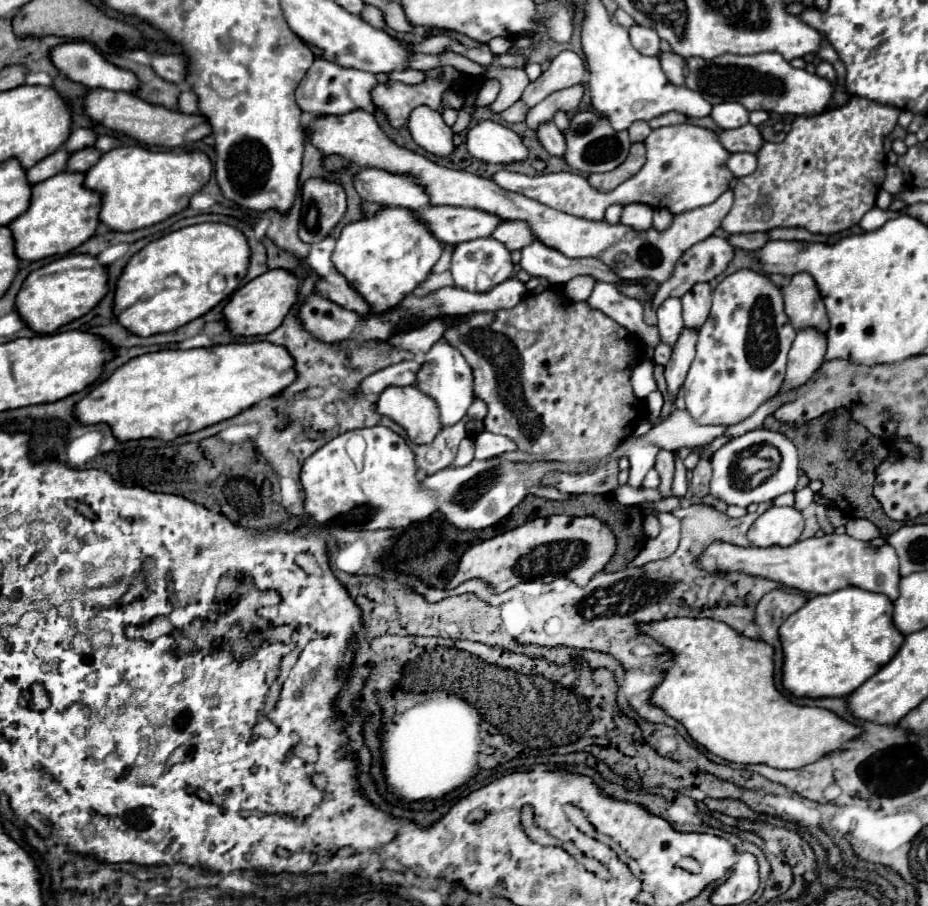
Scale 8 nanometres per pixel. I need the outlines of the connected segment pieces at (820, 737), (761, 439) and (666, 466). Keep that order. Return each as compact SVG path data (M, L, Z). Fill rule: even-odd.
M669 618L669 620L661 620L661 622L653 622L653 624L639 624L641 632L649 632L649 636L653 636L655 640L663 642L669 652L673 654L673 666L667 668L667 674L665 674L665 680L663 684L653 692L653 704L657 704L659 708L663 708L671 718L679 720L687 732L691 734L691 738L695 742L699 742L701 746L705 746L709 752L729 760L729 762L739 762L739 764L767 764L767 766L773 766L773 768L803 768L807 764L813 764L815 760L831 754L831 752L839 752L847 742L855 740L857 736L863 734L863 728L861 726L855 726L843 718L839 718L835 712L831 710L825 710L825 708L817 708L817 706L799 706L795 702L791 702L789 698L785 698L777 686L775 686L775 662L773 662L773 648L763 642L763 640L753 640L753 638L747 638L743 634L739 634L737 630L733 630L731 626L723 624L723 622L717 622L717 620L709 620L709 618L703 618L703 620L697 620L697 618Z
M757 428L753 432L747 432L731 442L727 442L725 446L721 446L713 458L711 458L711 466L713 466L713 478L711 478L711 492L717 500L725 502L725 504L737 504L737 506L743 506L747 508L751 502L769 502L785 492L793 492L795 490L795 484L799 480L799 470L793 466L793 452L797 452L795 444L779 434L779 432L773 432L773 430L767 430L767 428ZM763 446L773 446L779 450L781 454L781 462L779 462L779 468L773 470L773 472L755 472L755 474L745 474L745 470L741 470L739 462L743 458L749 458L749 456L755 456Z
M661 450L659 456L657 456L657 464L655 464L655 470L659 472L659 478L661 478L661 484L659 484L659 494L661 498L669 498L673 496L671 494L671 486L673 486L673 472L675 472L675 462L673 462L673 452L667 452L667 450Z

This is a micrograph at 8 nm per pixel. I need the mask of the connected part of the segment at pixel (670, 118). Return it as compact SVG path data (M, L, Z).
M667 112L663 116L657 116L653 120L649 120L649 126L651 128L661 128L661 126L671 126L671 124L683 124L687 122L687 116L685 114L679 114L679 112Z

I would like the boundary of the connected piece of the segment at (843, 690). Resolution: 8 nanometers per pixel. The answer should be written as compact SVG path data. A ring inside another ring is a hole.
M863 588L813 596L779 628L785 652L783 686L803 698L849 696L901 648L905 636L895 628L891 616L893 602L883 594L863 592Z

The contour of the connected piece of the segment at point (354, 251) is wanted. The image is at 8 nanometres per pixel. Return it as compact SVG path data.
M383 206L375 214L347 224L341 230L331 260L337 272L371 304L373 312L385 312L429 276L441 252L443 244L431 236L423 220L415 220L415 210Z

